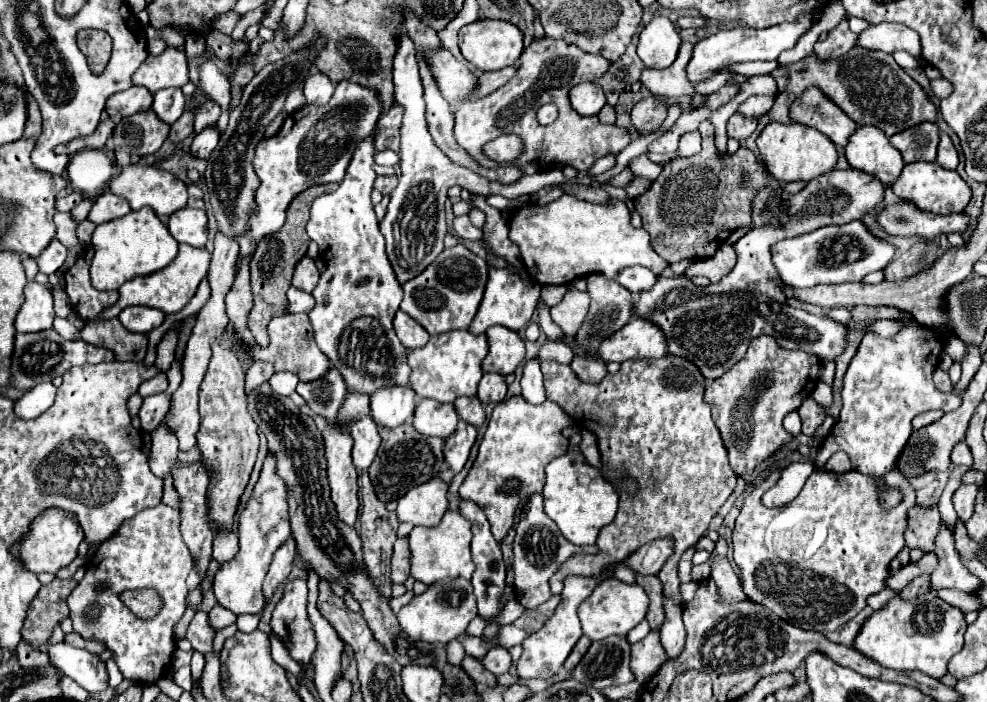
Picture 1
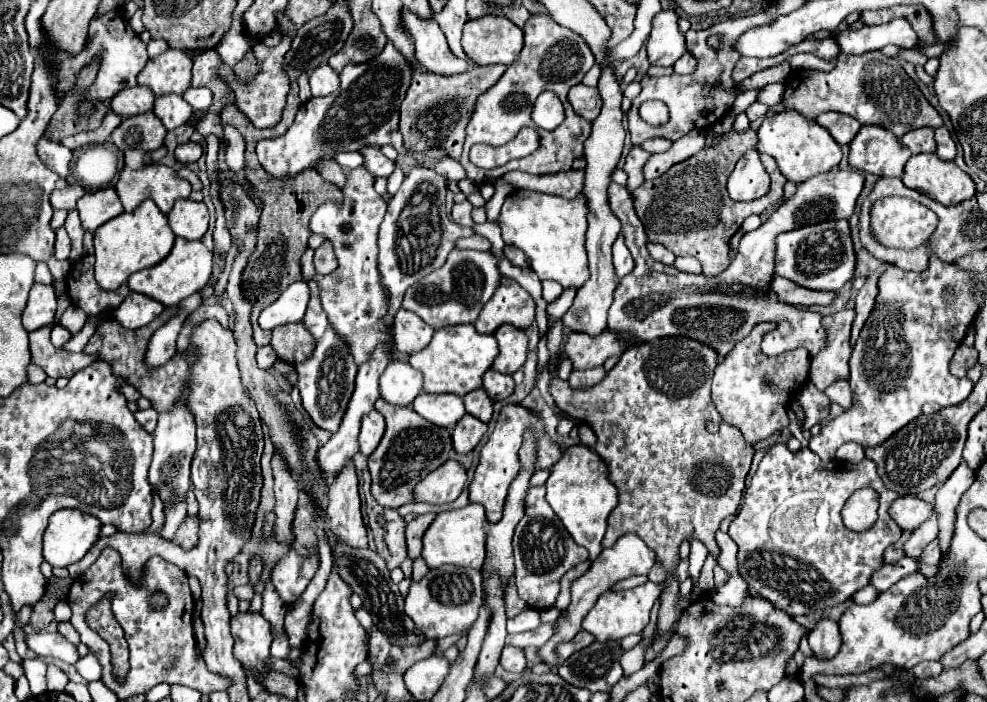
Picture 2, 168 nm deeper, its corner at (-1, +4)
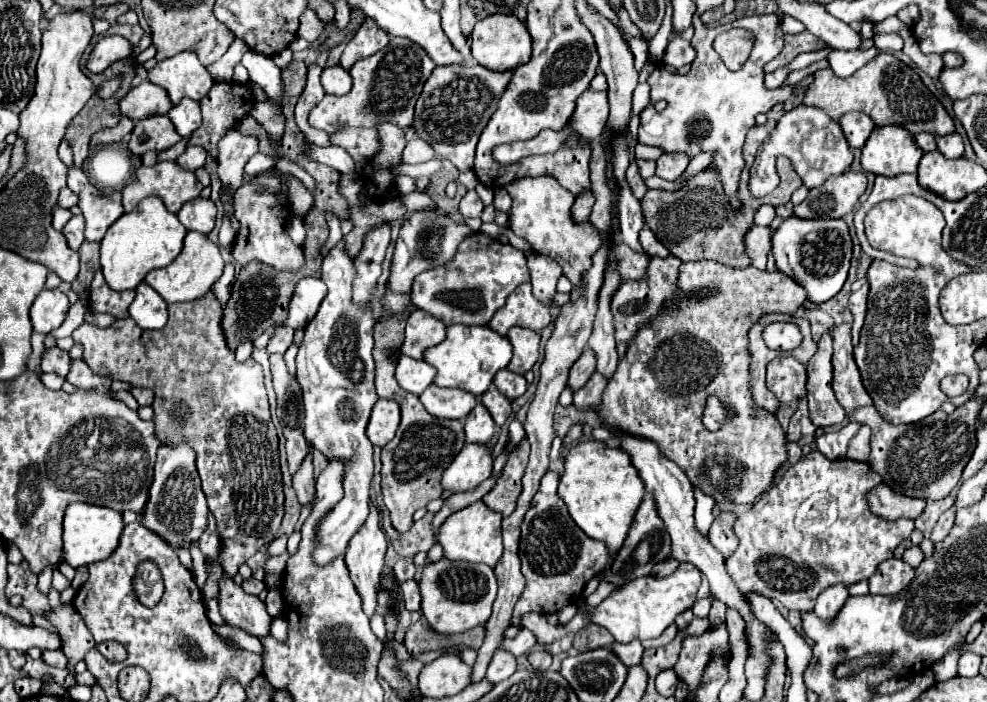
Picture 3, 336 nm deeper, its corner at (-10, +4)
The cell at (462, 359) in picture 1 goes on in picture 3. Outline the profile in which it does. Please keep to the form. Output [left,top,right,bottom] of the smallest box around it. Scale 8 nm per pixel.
[424,324,512,396]

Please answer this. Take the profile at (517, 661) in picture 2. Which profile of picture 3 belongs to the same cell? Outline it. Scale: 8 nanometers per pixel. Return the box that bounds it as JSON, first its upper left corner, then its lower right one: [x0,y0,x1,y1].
[528,650,552,670]

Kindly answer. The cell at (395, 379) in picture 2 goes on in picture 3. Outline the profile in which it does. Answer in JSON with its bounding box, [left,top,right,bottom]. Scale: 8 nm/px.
[396,356,436,396]

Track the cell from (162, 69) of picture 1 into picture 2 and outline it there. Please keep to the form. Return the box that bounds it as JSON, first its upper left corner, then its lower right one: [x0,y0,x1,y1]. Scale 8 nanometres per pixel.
[139,50,193,96]

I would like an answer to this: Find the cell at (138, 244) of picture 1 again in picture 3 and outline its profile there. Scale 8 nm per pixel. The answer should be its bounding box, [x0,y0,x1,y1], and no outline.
[100,198,186,292]

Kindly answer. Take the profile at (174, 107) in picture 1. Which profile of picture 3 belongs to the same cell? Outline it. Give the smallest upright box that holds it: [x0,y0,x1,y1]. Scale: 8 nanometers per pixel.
[166,100,202,138]

